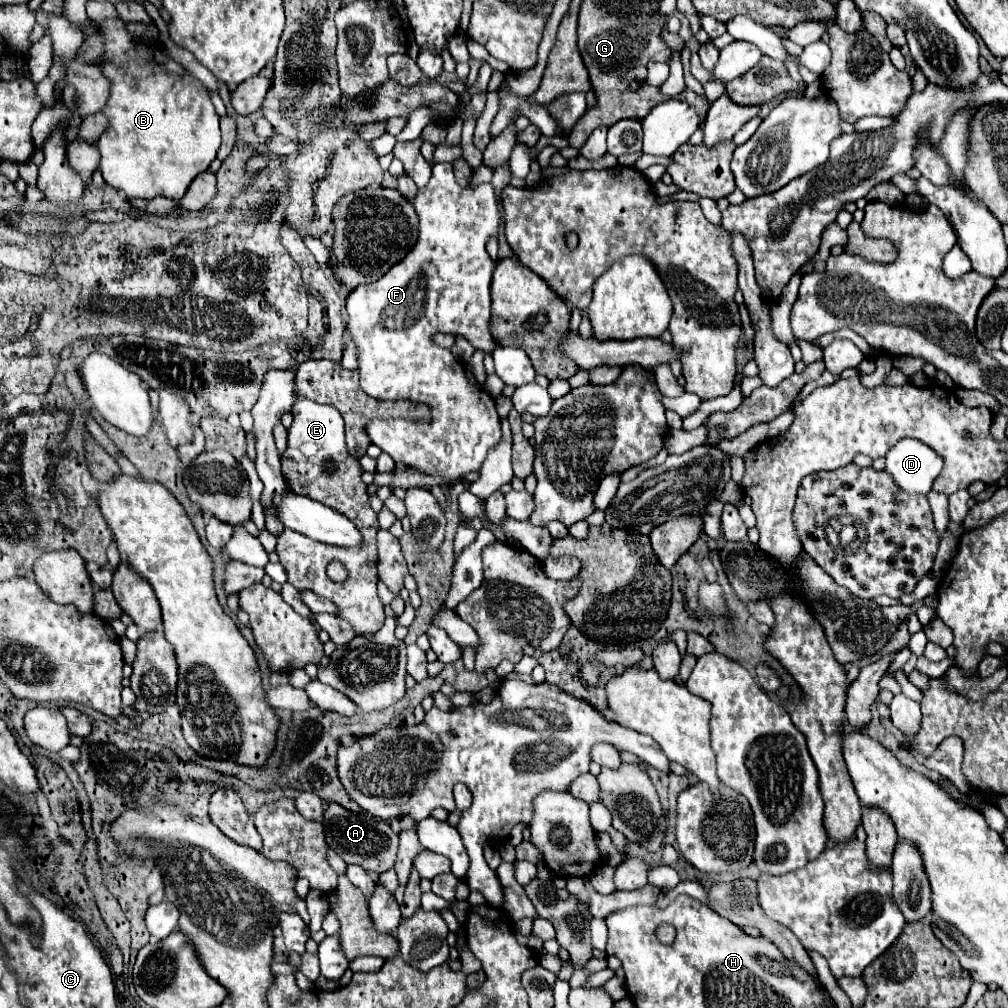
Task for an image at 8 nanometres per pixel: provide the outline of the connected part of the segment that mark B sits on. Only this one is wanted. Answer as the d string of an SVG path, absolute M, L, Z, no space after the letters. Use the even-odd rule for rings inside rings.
M106 18L98 24L96 34L102 36L102 56L96 66L110 82L110 94L102 110L102 114L108 118L108 128L96 142L96 148L102 156L100 172L106 184L116 190L124 190L128 198L164 196L180 200L186 194L190 182L208 170L220 148L218 114L210 100L208 88L196 76L186 72L182 64L178 64L162 48L136 42L120 18Z

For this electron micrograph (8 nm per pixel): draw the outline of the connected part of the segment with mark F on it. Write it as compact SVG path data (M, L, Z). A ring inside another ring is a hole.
M434 164L430 182L422 190L418 190L418 194L412 198L412 206L420 218L418 240L414 248L376 284L360 286L350 292L346 300L346 332L356 344L360 388L368 396L376 400L410 400L414 404L426 404L430 408L428 422L406 418L370 418L366 424L366 432L372 444L390 454L394 462L406 464L408 468L422 474L440 476L454 482L482 468L488 452L500 444L502 430L500 418L494 408L494 398L484 388L472 384L466 376L464 364L456 360L450 350L436 346L432 336L436 332L462 335L476 350L487 353L492 353L496 347L489 331L492 302L490 280L494 260L488 256L486 244L492 236L498 236L500 210L494 186L490 182L476 186L470 184L462 188L456 182L450 164Z

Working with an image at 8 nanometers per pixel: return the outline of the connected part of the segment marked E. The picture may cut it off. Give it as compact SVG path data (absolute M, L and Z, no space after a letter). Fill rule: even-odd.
M296 396L296 404L292 406L294 422L288 430L288 448L282 456L282 474L294 494L312 498L330 508L338 508L340 514L350 520L360 520L364 524L364 538L368 540L368 548L376 552L376 532L378 518L376 512L368 504L366 484L360 480L358 460L346 452L344 444L344 420L340 412L332 406L320 406L316 402L308 402L302 396ZM324 462L332 462L332 470L326 470Z

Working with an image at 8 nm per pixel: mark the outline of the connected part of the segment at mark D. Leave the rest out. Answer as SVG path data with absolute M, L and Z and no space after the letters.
M904 438L886 454L886 472L898 488L914 496L926 496L942 470L942 458L924 442Z

